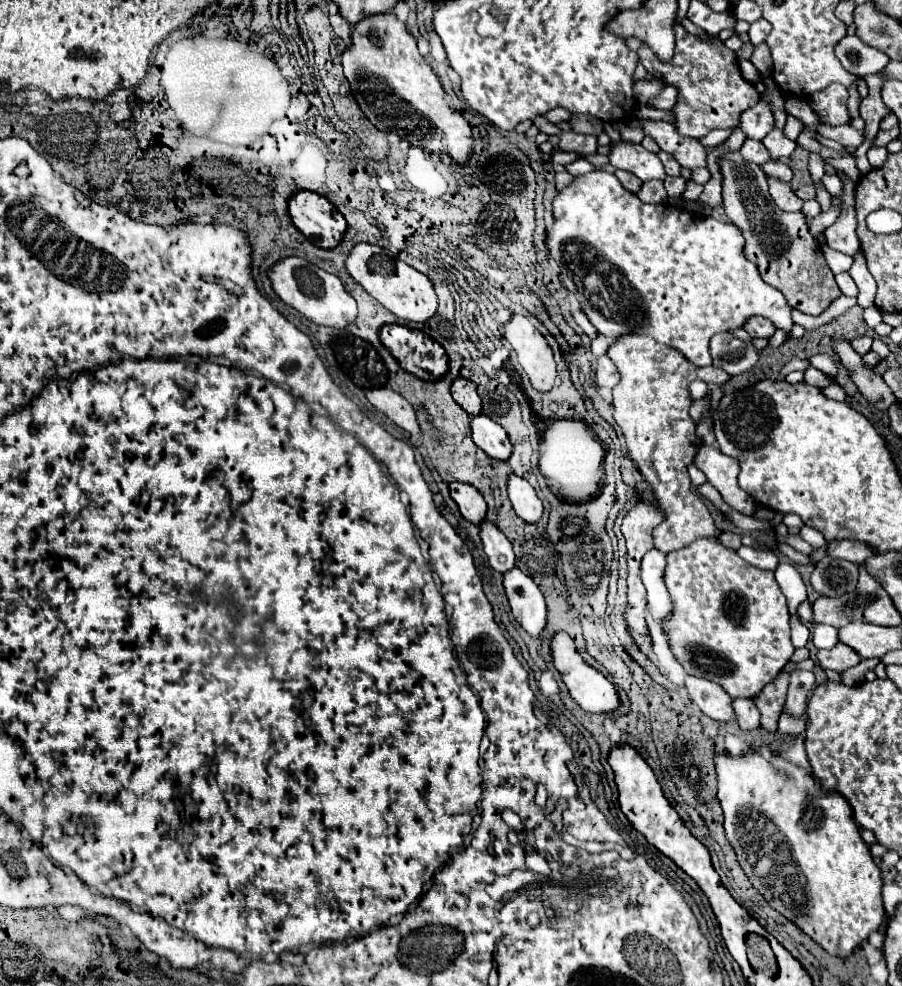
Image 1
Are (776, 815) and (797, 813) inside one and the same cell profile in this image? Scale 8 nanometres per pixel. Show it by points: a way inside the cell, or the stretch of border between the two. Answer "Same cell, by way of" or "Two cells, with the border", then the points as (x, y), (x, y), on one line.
Same cell, by way of (787, 811)

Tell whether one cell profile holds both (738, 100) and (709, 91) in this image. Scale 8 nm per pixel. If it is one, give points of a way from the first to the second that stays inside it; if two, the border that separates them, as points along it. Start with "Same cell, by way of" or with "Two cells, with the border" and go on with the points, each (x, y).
Same cell, by way of (722, 98)

